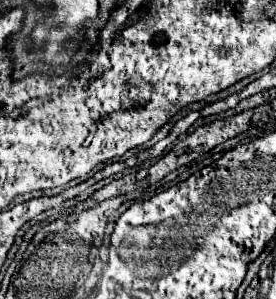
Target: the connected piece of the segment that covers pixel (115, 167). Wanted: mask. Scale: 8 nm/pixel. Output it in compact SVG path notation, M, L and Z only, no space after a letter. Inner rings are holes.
M112 162L108 164L103 170L97 172L93 177L93 182L98 182L104 178L110 177L117 173L122 172L125 169L124 162Z

